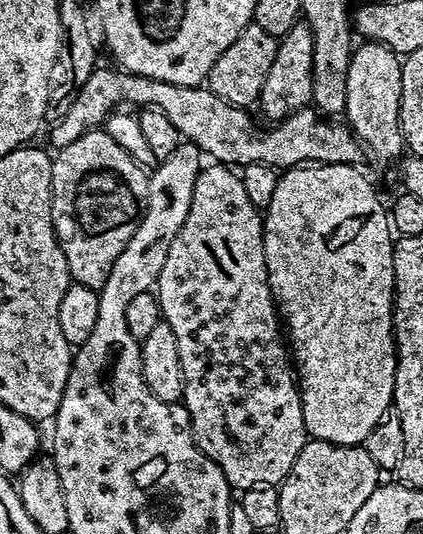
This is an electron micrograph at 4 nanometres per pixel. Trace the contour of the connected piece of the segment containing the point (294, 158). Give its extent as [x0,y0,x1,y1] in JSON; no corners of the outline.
[50,65,364,169]

